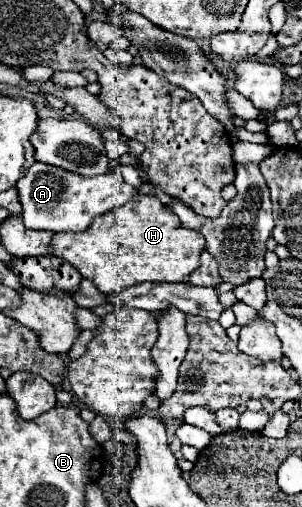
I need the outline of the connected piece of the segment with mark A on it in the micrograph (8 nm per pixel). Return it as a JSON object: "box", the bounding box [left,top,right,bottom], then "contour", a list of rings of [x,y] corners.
{"box":[16,161,138,233],"contour":[[[38,161],[24,173],[24,177],[18,179],[16,189],[20,193],[24,225],[28,229],[52,231],[52,233],[84,231],[90,227],[94,217],[138,199],[138,191],[122,179],[120,171],[108,171],[104,175],[84,177]]]}

